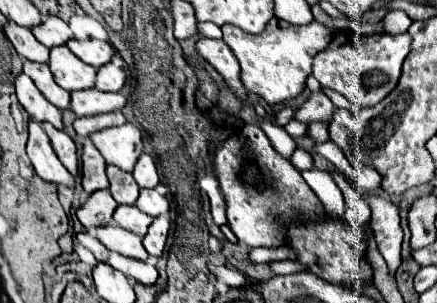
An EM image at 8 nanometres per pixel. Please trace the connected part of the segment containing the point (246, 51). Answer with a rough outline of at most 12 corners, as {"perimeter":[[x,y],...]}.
{"perimeter":[[275,17],[257,35],[221,27],[243,85],[265,105],[295,99],[331,41],[317,21]]}

